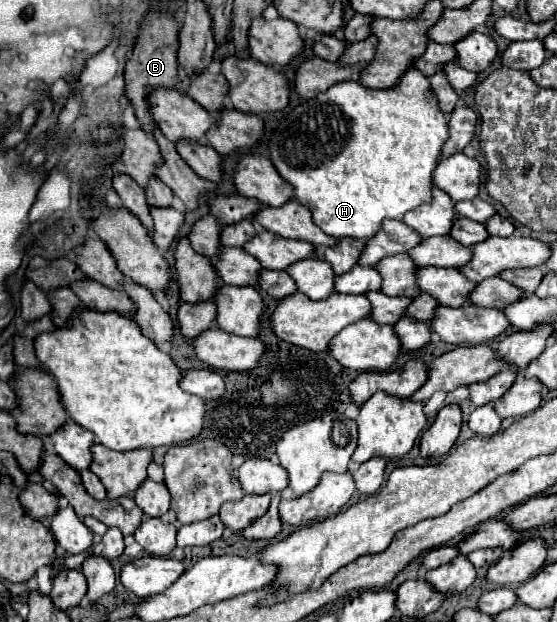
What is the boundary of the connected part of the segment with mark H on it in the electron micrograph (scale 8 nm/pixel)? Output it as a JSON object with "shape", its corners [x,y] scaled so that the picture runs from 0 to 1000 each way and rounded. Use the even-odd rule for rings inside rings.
{"shape":[[[736,109],[718,135],[700,145],[664,145],[643,129],[625,129],[600,135],[564,161],[546,161],[517,180],[510,199],[488,215],[485,257],[503,283],[528,299],[528,322],[560,341],[564,357],[585,376],[664,386],[693,350],[722,354],[729,341],[776,322],[776,277],[801,225],[804,193],[786,170],[772,129],[754,113]]]}

